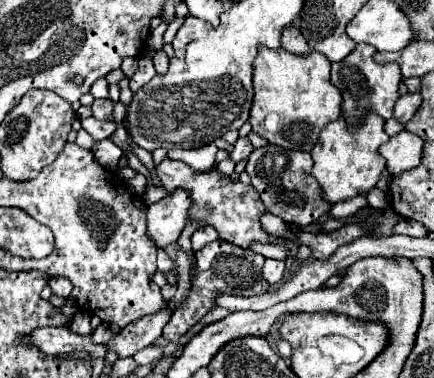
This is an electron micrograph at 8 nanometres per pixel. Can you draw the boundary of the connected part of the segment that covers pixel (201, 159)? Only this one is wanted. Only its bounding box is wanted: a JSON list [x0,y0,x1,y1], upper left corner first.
[168,145,216,173]

